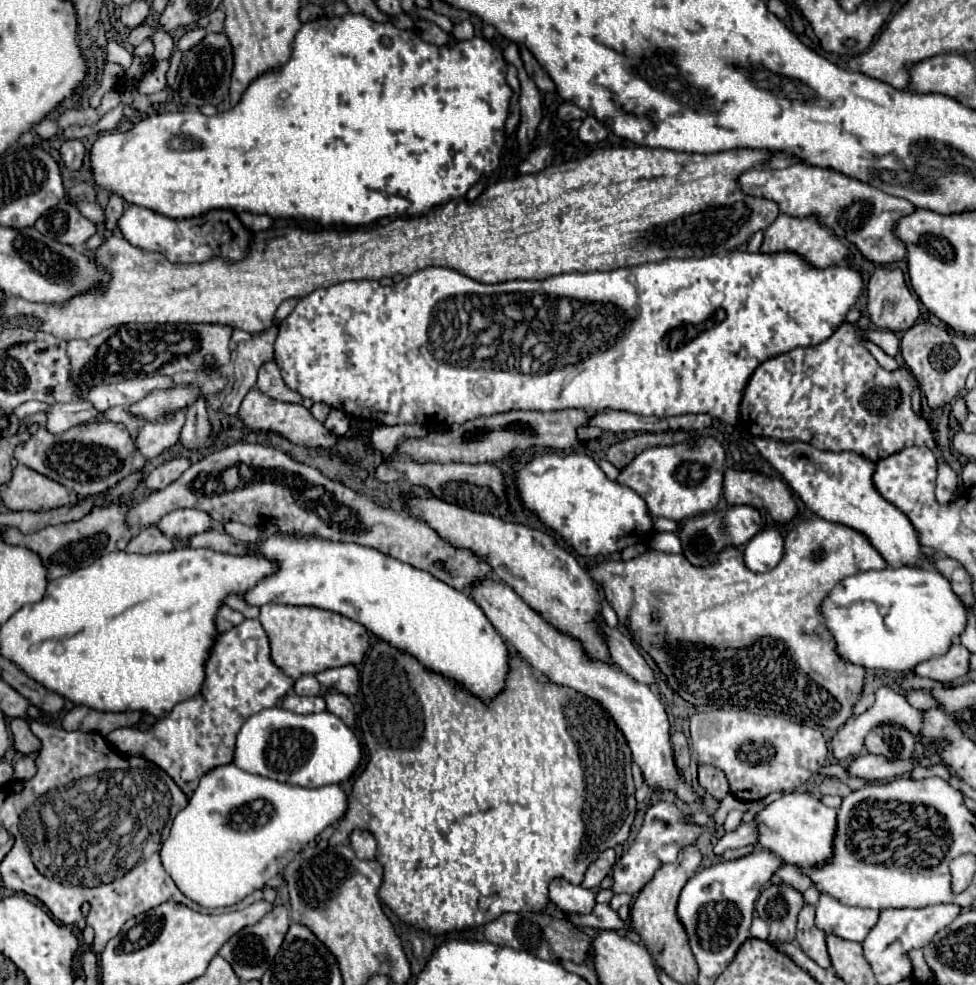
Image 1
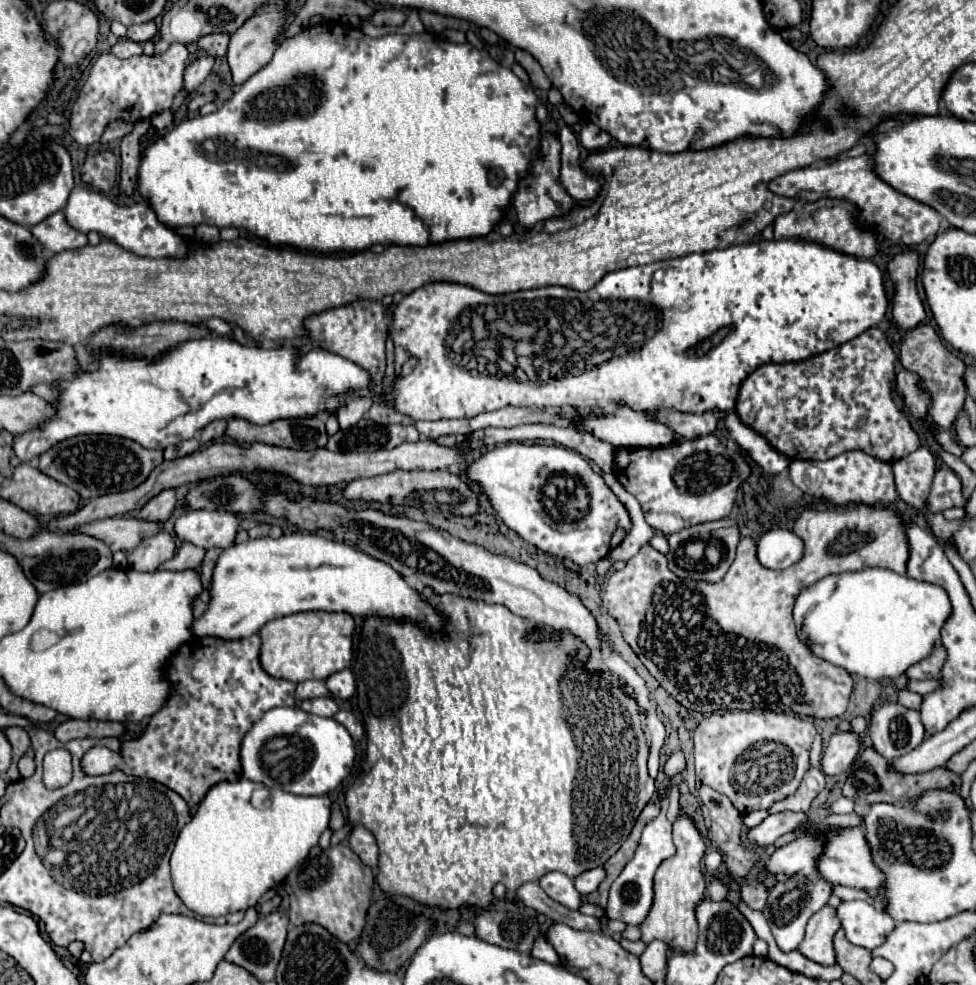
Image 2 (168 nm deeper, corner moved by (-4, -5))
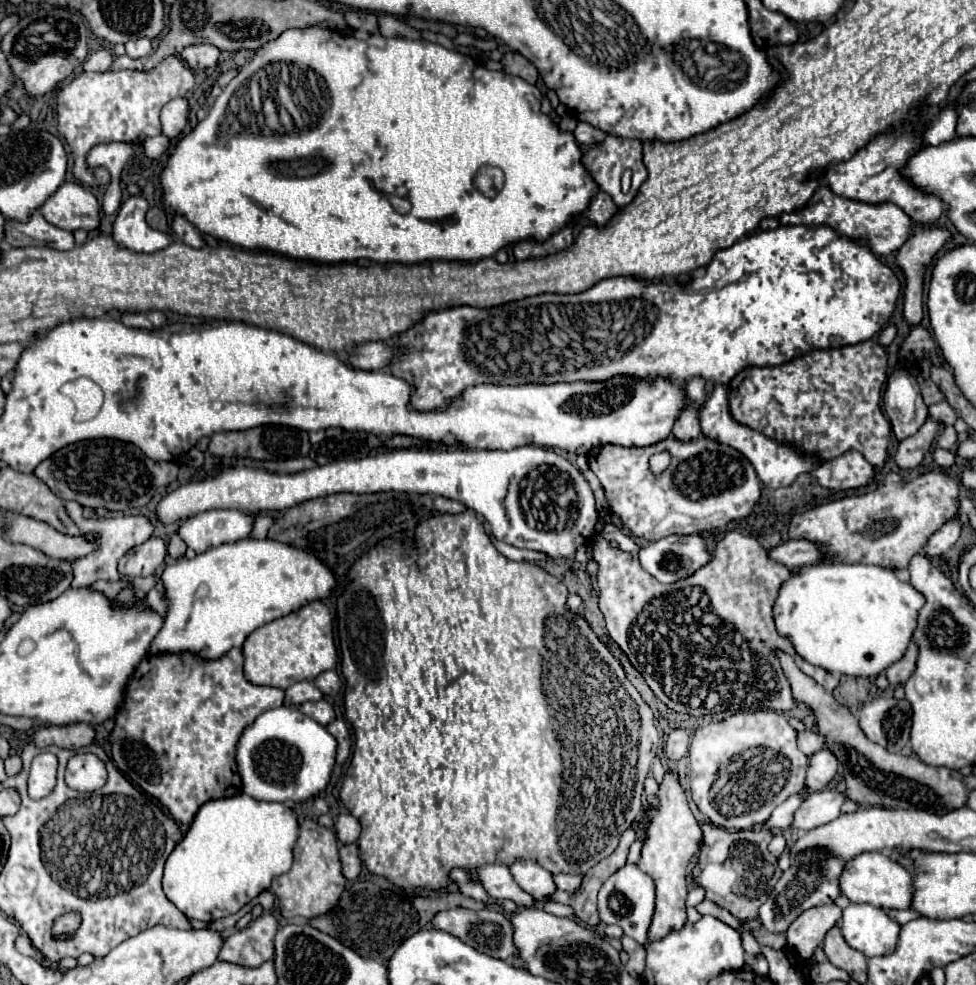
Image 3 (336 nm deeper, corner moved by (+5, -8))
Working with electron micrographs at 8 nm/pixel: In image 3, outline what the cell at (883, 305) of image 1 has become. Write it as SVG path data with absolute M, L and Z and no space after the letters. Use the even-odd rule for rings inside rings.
M921 226L899 248L897 264L905 272L905 306L903 314L909 324L919 324L923 318L923 278L935 254L947 244L951 230L941 226Z

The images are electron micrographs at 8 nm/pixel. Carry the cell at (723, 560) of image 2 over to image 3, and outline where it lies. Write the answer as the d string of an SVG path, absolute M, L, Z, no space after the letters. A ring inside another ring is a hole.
M667 536L649 542L639 550L639 562L661 584L671 584L691 576L711 560L705 540L695 536Z

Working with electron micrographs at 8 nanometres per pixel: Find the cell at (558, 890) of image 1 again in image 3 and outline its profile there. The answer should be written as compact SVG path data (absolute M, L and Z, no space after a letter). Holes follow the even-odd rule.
M515 860L509 866L509 870L515 882L539 902L547 900L547 896L555 892L555 882L551 878L551 872L547 872L533 860Z

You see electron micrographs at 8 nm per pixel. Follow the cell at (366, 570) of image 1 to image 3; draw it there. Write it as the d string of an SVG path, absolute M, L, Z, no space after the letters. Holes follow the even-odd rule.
M245 538L209 548L207 552L197 554L193 560L181 558L165 566L165 570L161 572L161 582L167 600L167 612L163 618L163 628L151 642L147 654L151 656L151 652L195 652L195 656L203 660L217 660L219 656L225 656L231 648L243 646L245 638L255 628L275 618L287 616L307 602L325 598L335 586L335 576L321 560L299 548L291 548L269 538Z

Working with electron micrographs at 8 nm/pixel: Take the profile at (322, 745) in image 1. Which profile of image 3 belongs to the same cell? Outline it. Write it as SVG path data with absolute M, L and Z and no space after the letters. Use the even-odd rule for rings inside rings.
M281 706L263 712L249 724L237 744L237 766L243 792L265 802L295 804L317 796L329 782L335 764L337 740L295 706Z

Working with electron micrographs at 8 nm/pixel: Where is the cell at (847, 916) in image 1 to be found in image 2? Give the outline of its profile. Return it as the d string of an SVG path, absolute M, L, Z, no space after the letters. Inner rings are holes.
M842 901L836 915L852 945L874 949L882 945L886 935L894 929L894 919L886 911L878 911L868 901Z

